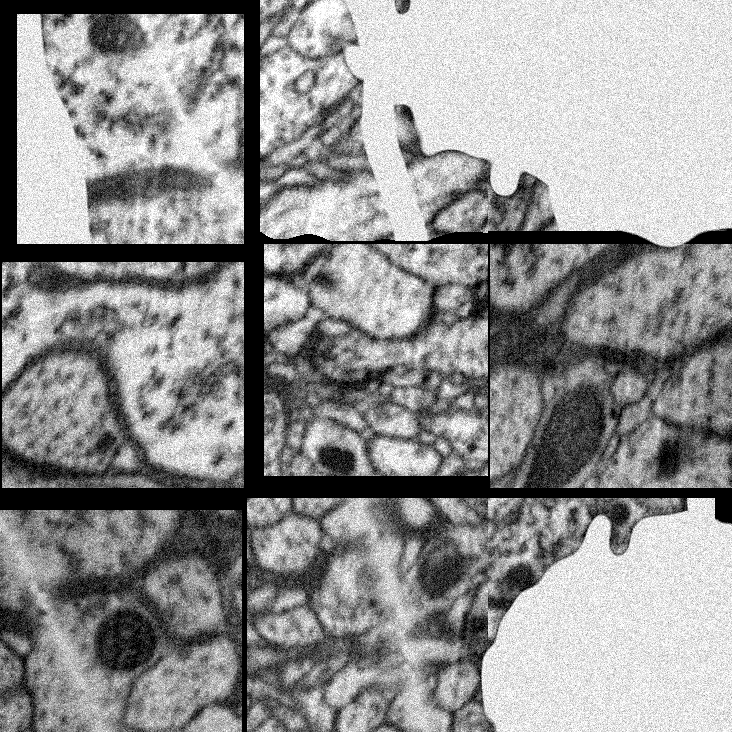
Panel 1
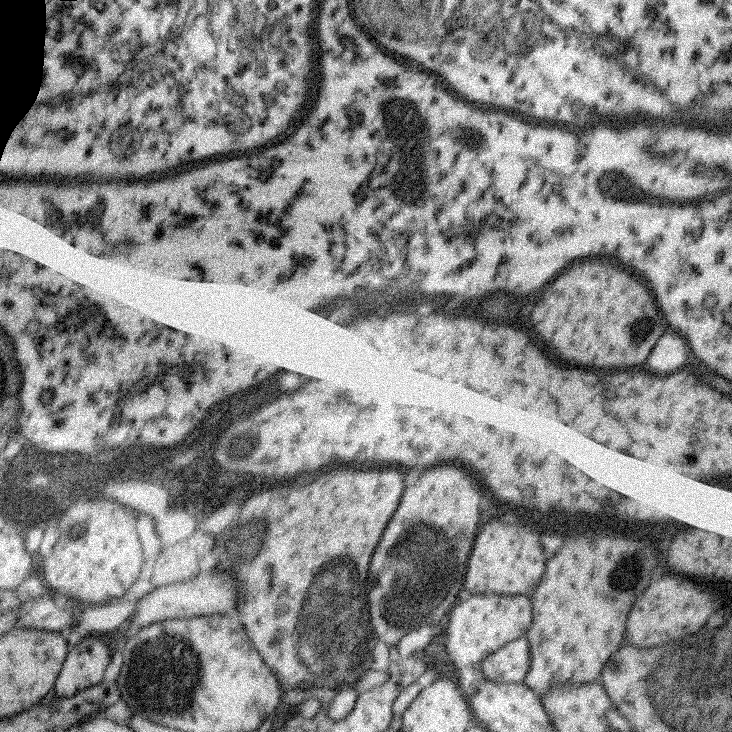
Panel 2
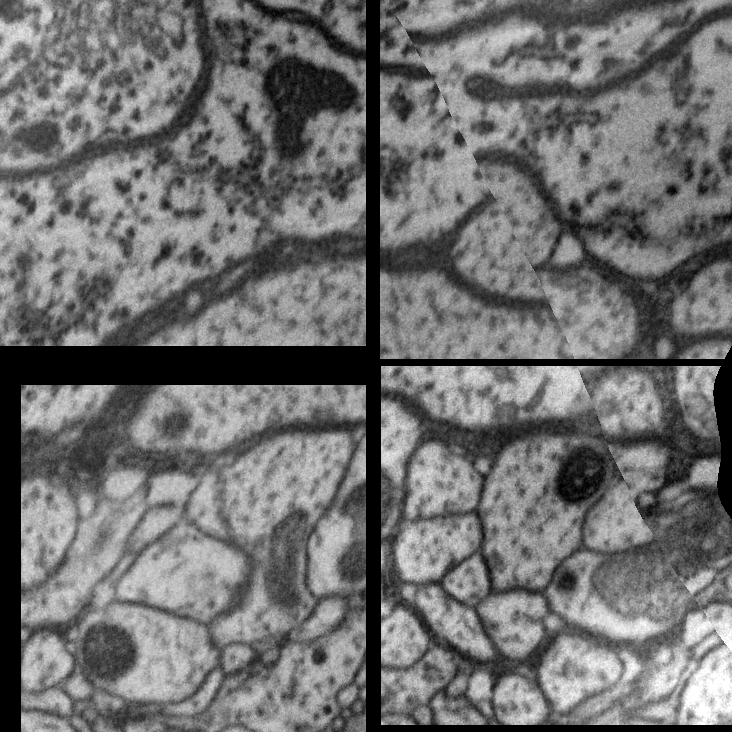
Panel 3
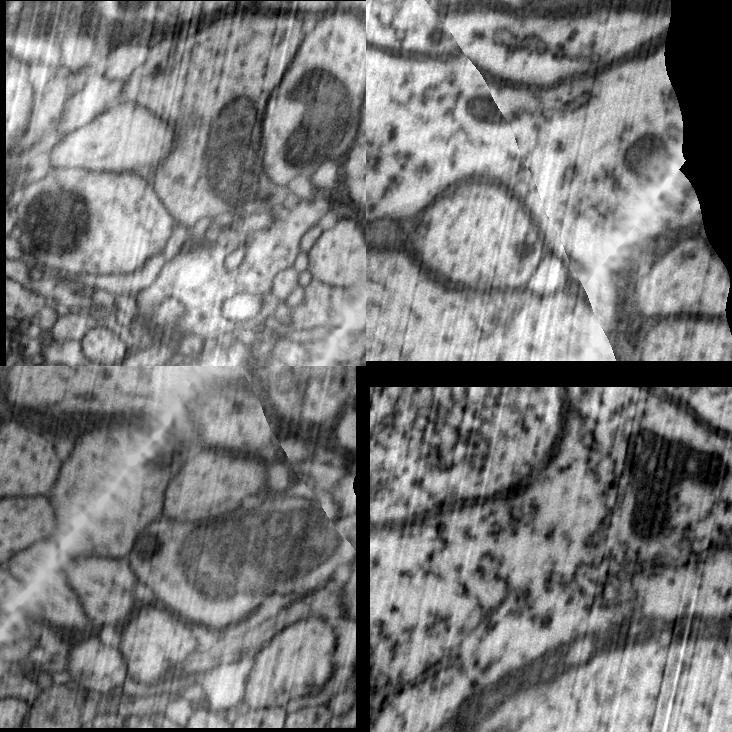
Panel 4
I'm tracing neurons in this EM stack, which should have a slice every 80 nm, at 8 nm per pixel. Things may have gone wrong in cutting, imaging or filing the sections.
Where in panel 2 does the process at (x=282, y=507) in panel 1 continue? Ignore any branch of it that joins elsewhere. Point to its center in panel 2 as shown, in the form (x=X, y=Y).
(x=510, y=664)

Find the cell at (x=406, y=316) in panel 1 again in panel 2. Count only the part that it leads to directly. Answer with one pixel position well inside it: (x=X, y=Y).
(x=237, y=687)

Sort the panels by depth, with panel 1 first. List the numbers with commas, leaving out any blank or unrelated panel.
1, 3, 4, 2

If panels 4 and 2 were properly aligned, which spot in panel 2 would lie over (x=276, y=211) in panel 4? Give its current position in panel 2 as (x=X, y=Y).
(x=373, y=672)

